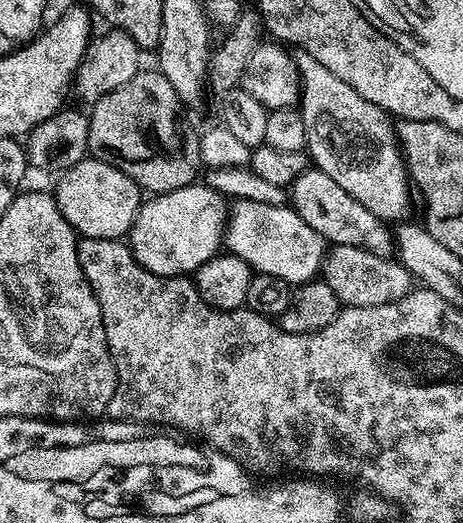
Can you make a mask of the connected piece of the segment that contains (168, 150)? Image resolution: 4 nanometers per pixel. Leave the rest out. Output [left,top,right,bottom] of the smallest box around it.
[87,68,203,195]

